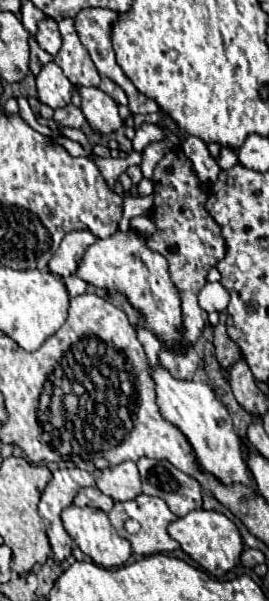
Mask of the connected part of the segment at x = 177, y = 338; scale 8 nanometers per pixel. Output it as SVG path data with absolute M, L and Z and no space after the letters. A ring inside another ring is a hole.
M127 229L127 231L115 231L107 239L97 239L85 251L77 277L81 277L83 281L87 281L95 287L121 293L127 299L127 303L137 313L141 313L139 317L145 321L147 329L161 341L163 347L179 353L179 351L183 351L183 347L191 345L183 337L181 297L169 277L167 259L161 253L149 249L147 239L141 233Z

